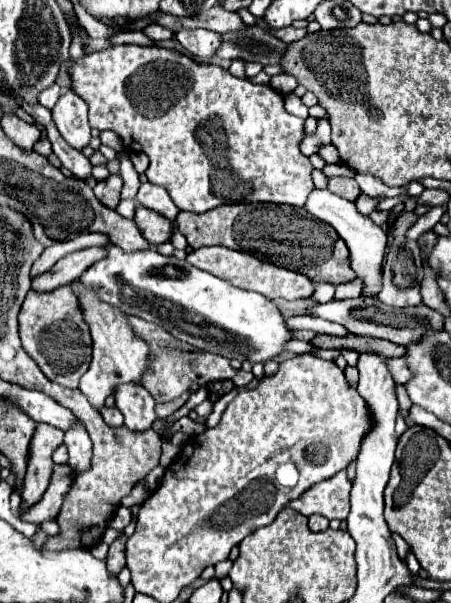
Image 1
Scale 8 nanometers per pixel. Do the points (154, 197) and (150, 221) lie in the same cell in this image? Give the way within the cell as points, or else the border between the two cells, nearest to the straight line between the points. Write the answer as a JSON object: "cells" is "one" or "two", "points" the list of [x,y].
{"cells":"two","points":[[136,205],[154,210],[172,222]]}

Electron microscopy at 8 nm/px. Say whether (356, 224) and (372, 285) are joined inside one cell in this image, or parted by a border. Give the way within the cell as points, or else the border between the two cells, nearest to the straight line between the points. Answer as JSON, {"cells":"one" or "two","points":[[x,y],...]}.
{"cells":"one","points":[[370,254]]}

